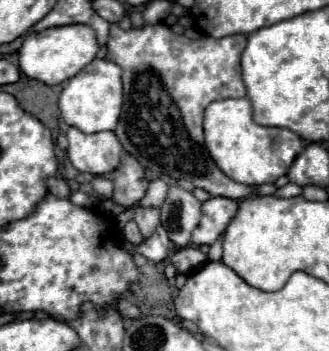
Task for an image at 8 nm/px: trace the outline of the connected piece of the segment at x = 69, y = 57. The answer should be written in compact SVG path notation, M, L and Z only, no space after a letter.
M88 25L50 27L40 33L30 33L24 37L24 43L18 51L18 65L20 71L30 79L38 79L46 85L58 85L80 73L96 57L96 51L98 51L96 33Z

